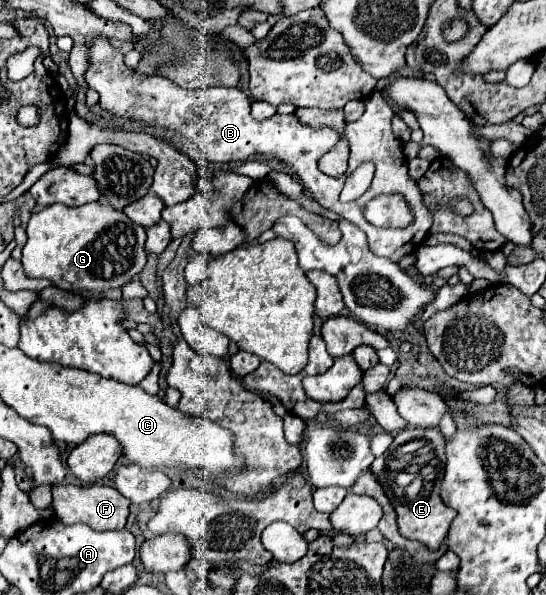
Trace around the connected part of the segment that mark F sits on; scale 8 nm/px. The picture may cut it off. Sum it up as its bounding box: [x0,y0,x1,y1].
[52,484,130,532]

